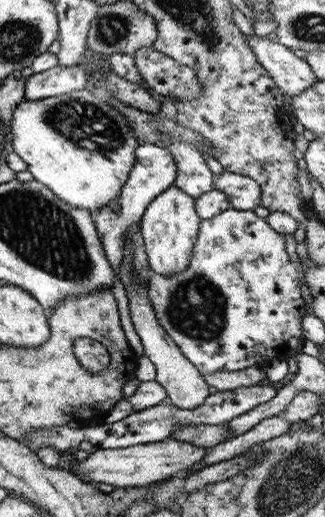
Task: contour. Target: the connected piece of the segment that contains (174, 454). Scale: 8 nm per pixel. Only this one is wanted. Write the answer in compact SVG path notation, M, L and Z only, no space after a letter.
M170 438L154 443L136 444L132 447L115 450L95 449L83 461L74 462L70 471L81 481L89 484L108 483L116 488L144 487L152 482L178 475L178 472L188 470L198 461L205 459L208 448L201 448L178 439Z

